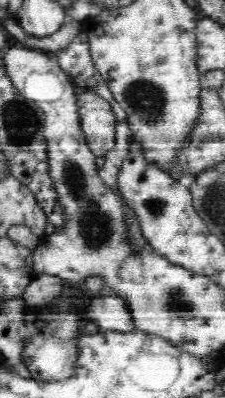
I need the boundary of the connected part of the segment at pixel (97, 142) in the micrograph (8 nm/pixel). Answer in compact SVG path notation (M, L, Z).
M89 89L78 91L79 116L87 146L96 155L104 156L115 148L115 126L120 120L109 100Z

